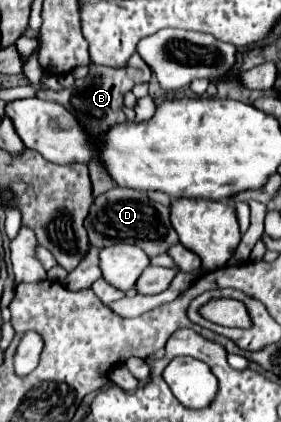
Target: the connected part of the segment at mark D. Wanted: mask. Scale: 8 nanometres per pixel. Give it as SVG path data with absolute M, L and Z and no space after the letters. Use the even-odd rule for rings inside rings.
M114 187L94 199L90 205L88 217L84 219L84 227L90 237L90 245L96 249L104 249L118 243L130 243L144 249L148 257L166 253L170 245L178 243L178 235L170 225L168 207L152 201L144 191Z

